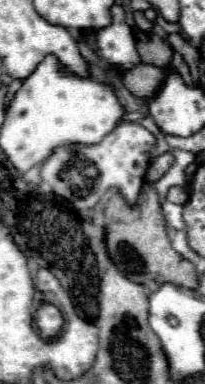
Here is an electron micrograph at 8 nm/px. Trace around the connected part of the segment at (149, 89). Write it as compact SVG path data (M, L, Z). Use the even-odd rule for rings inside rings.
M139 63L137 67L133 67L133 71L127 71L123 75L123 85L133 97L137 97L139 101L145 101L157 91L163 79L165 79L163 69Z

